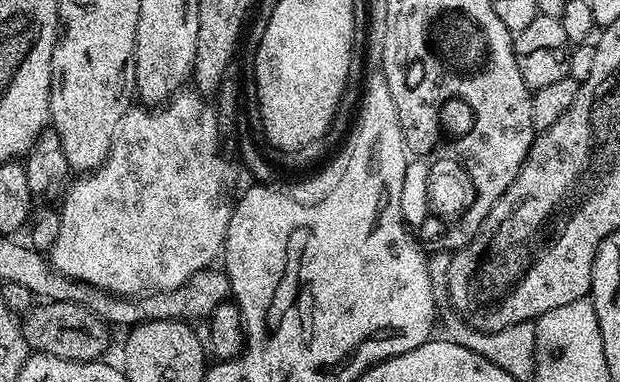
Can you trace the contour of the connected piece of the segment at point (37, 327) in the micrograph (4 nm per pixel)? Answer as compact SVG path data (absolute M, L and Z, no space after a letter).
M70 301L41 302L23 316L20 331L33 352L62 357L74 362L99 360L110 341L107 322L86 309L81 303Z

